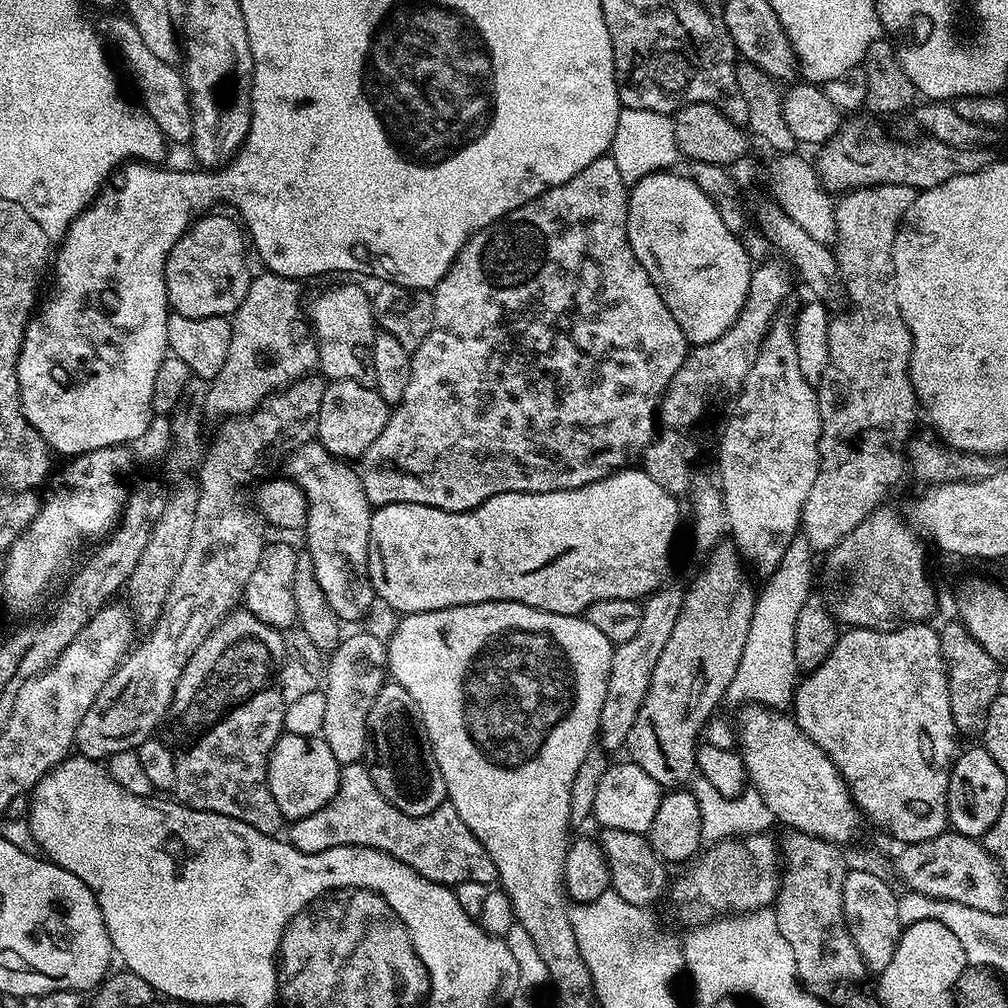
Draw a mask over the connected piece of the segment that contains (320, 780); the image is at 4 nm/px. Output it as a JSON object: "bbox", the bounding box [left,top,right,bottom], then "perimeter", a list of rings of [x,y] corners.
{"bbox":[268,732,341,821],"perimeter":[[[289,732],[281,734],[270,754],[268,785],[270,794],[274,794],[274,802],[278,802],[278,810],[284,815],[285,821],[301,820],[322,810],[322,806],[326,806],[326,802],[330,802],[330,798],[334,798],[338,790],[341,767],[334,754],[330,754],[330,746],[326,746],[326,742],[320,736],[303,736]]]}

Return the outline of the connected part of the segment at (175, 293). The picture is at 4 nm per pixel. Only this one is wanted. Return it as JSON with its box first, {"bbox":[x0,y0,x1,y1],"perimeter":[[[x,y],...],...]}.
{"bbox":[164,214,250,318],"perimeter":[[[205,214],[174,242],[166,258],[164,277],[168,307],[186,318],[231,317],[242,306],[250,279],[248,260],[244,257],[246,236],[231,215]]]}

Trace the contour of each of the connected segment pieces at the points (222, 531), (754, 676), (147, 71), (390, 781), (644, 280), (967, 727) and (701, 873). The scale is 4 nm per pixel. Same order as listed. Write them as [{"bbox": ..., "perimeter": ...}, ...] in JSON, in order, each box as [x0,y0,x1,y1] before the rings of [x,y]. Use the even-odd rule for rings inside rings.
[{"bbox":[74,374,326,762],"perimeter":[[[314,374],[301,376],[287,388],[269,396],[247,418],[239,422],[225,423],[228,425],[225,426],[224,433],[213,444],[207,445],[204,460],[198,471],[200,497],[197,516],[194,518],[194,530],[190,535],[190,548],[182,566],[179,567],[178,574],[175,575],[174,584],[170,587],[170,594],[166,598],[161,616],[147,633],[149,636],[140,645],[137,643],[136,650],[134,648],[120,661],[120,667],[108,679],[106,686],[102,686],[98,698],[94,698],[94,706],[86,710],[86,718],[82,718],[78,726],[74,748],[87,760],[100,762],[113,756],[115,752],[131,752],[139,749],[142,742],[153,739],[155,732],[152,731],[166,720],[168,707],[172,705],[176,687],[194,650],[198,650],[198,646],[202,646],[202,642],[206,642],[210,633],[243,601],[244,591],[250,582],[250,574],[258,570],[258,562],[266,546],[266,539],[264,540],[266,521],[251,503],[244,504],[244,496],[240,493],[244,488],[244,476],[248,480],[257,479],[256,481],[267,477],[271,473],[268,471],[276,463],[277,467],[288,453],[317,439],[318,410],[322,406],[322,394],[326,384],[319,375],[316,376]]]},{"bbox":[726,538,814,710],"perimeter":[[[797,538],[790,542],[782,562],[772,576],[763,581],[763,588],[756,597],[754,614],[750,618],[750,630],[746,634],[746,650],[742,650],[742,662],[726,690],[726,696],[735,706],[760,704],[764,708],[784,710],[793,703],[798,683],[798,669],[794,658],[794,622],[798,622],[798,610],[813,595],[814,553],[808,541]]]},{"bbox":[98,14,192,145],"perimeter":[[[108,14],[101,24],[98,24],[99,31],[102,33],[103,39],[109,45],[116,47],[116,52],[120,55],[122,63],[128,67],[128,72],[132,75],[132,84],[136,87],[136,92],[140,95],[143,111],[158,126],[158,130],[163,134],[165,141],[176,144],[187,145],[192,139],[192,111],[190,110],[190,102],[188,101],[188,90],[184,87],[184,78],[181,69],[176,64],[167,64],[162,62],[162,58],[158,58],[146,46],[146,42],[142,42],[142,37],[138,34],[138,26],[134,26],[134,22],[128,19],[127,15],[112,16],[116,14]]]},{"bbox":[366,682,448,816],"perimeter":[[[385,682],[370,706],[366,767],[377,790],[402,814],[425,816],[448,800],[446,782],[424,733],[418,706],[401,684]]]},{"bbox":[358,155,690,512],"perimeter":[[[612,155],[598,156],[590,166],[586,166],[586,170],[572,173],[570,182],[554,186],[538,198],[518,206],[460,245],[456,261],[435,284],[432,329],[411,353],[410,382],[406,382],[400,403],[389,411],[382,434],[378,434],[378,438],[374,438],[358,458],[362,490],[366,490],[370,503],[374,506],[421,504],[447,512],[468,512],[494,498],[494,494],[574,490],[590,482],[598,482],[612,472],[619,472],[629,462],[635,461],[632,459],[635,456],[637,459],[653,441],[662,397],[668,391],[668,385],[681,375],[690,356],[690,345],[628,241],[629,191],[622,174],[618,174],[618,166],[614,166]]]},{"bbox":[938,622,1002,737],"perimeter":[[[959,622],[953,624],[939,625],[938,635],[940,638],[940,653],[944,659],[944,668],[948,672],[948,689],[950,690],[950,714],[954,718],[954,726],[961,737],[979,737],[986,730],[986,717],[990,715],[990,706],[996,696],[1001,695],[1000,678],[1002,673],[1001,665],[996,663],[986,650],[966,630],[966,626]]]},{"bbox":[670,834,782,922],"perimeter":[[[748,834],[743,838],[720,840],[703,849],[702,855],[691,865],[689,872],[673,879],[670,884],[672,904],[684,916],[693,916],[696,922],[708,922],[728,913],[743,914],[767,909],[780,891],[782,852],[768,834]]]}]

